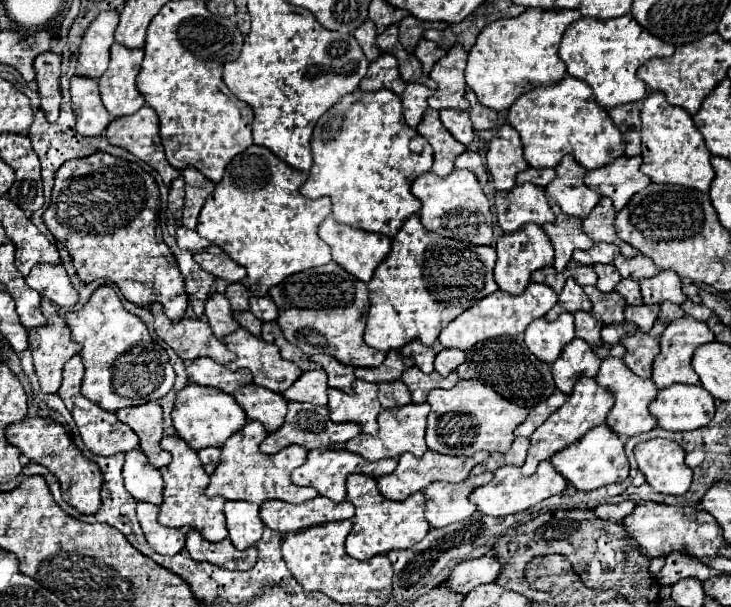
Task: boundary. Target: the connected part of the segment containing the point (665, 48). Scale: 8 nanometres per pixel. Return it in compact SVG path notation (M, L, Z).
M631 14L613 18L613 20L595 20L595 18L583 16L567 28L567 32L561 40L561 46L559 46L559 56L567 64L567 72L571 76L577 76L579 80L587 82L593 88L595 100L601 104L601 108L609 110L609 108L615 108L615 106L621 106L621 104L627 104L627 102L643 100L645 98L645 82L637 78L637 68L651 58L669 56L669 54L673 54L673 50L675 48L671 44L659 40L657 36L653 36L645 28L641 28Z

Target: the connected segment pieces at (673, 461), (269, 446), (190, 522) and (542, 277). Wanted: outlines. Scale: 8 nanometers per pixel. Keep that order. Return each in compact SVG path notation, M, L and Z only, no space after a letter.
M663 438L639 442L635 458L655 492L681 496L689 490L691 468L685 464L685 450L677 442Z
M289 402L289 410L285 416L285 424L269 434L265 438L265 442L261 444L261 452L263 454L277 454L279 450L291 446L291 444L299 444L307 450L315 450L315 448L343 448L347 440L351 440L353 436L361 434L361 426L357 422L345 422L345 424L335 424L329 420L327 408L325 406L313 406L313 404L299 404L299 402Z
M165 436L161 440L161 448L171 452L171 462L161 470L165 488L163 488L163 502L161 502L161 512L159 512L159 522L169 528L183 528L191 526L193 530L197 528L201 536L205 536L209 542L219 542L225 540L227 536L227 526L225 526L225 514L223 514L223 498L209 498L205 496L205 488L209 486L209 476L203 470L203 464L197 456L195 450L189 450L185 442L181 442L179 436Z
M547 266L547 268L541 268L541 270L537 270L537 272L533 272L533 276L531 276L531 280L535 280L535 282L543 282L543 284L547 284L547 286L551 286L551 288L555 288L557 292L563 288L563 284L561 284L561 278L563 278L565 274L559 274L557 270L553 270L553 266Z

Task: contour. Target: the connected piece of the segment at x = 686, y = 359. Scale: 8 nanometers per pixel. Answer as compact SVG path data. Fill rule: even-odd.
M683 316L675 322L669 322L665 332L663 332L663 338L661 338L661 352L659 356L655 358L655 364L653 364L653 382L657 384L659 390L671 386L671 384L697 384L699 382L699 376L697 372L693 370L691 366L691 358L693 358L693 352L707 344L707 342L713 342L715 340L715 334L707 328L705 322L699 322L691 316Z

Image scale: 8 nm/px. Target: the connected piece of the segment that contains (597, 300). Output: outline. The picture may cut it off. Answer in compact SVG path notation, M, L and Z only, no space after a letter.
M585 286L585 294L593 302L593 316L601 320L603 324L619 324L623 322L623 310L625 310L625 298L617 292L599 292L595 286Z

